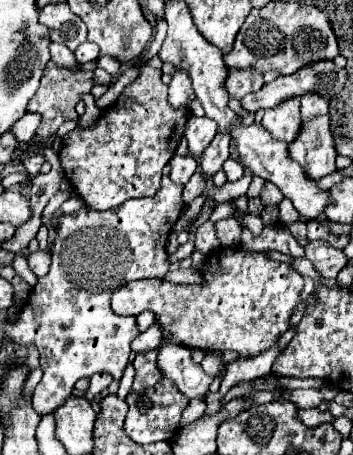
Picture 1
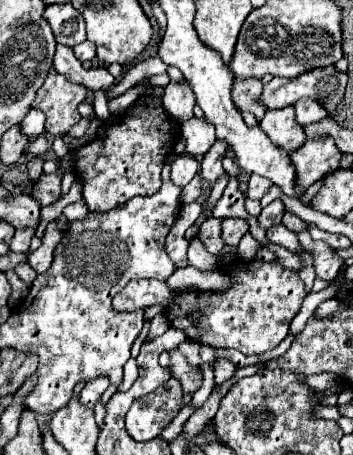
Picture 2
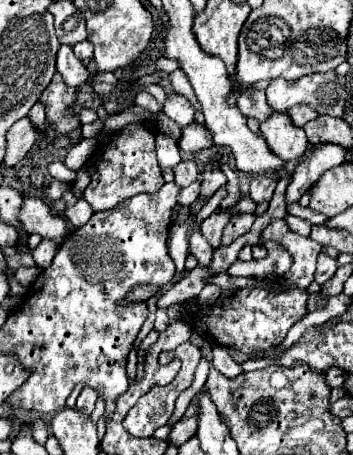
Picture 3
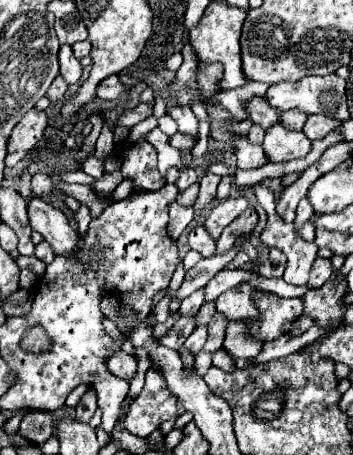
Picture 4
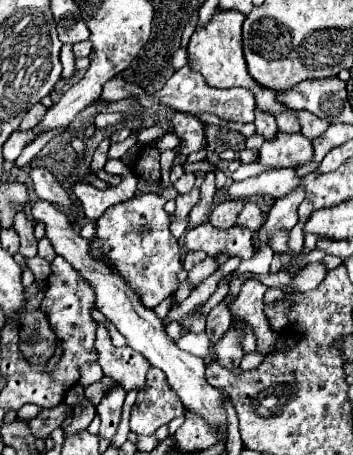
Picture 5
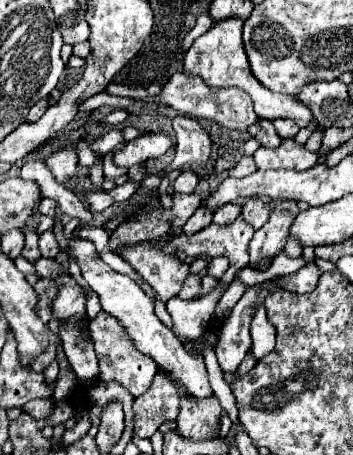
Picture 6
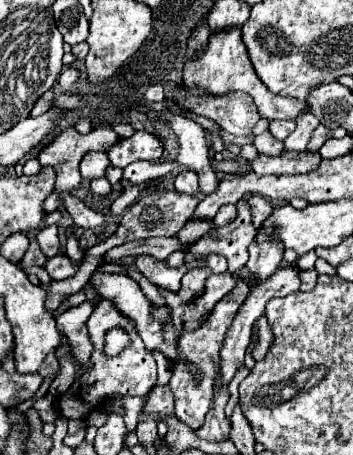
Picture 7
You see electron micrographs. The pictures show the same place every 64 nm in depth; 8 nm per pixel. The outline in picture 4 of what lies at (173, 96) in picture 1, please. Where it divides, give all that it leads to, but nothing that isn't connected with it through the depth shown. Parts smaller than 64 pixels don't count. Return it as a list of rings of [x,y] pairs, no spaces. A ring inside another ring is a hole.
[[[172,106],[170,108],[170,116],[172,116],[172,120],[178,125],[178,132],[194,136],[198,140],[198,119],[190,108]]]

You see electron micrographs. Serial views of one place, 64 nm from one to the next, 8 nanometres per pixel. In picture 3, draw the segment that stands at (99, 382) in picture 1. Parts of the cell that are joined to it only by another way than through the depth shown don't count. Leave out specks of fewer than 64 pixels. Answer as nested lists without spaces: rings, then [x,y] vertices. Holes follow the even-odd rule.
[[[86,386],[86,388],[82,390],[82,394],[78,396],[76,410],[78,410],[78,412],[84,412],[84,416],[90,416],[90,414],[92,414],[92,410],[94,410],[96,400],[98,400],[98,392]]]

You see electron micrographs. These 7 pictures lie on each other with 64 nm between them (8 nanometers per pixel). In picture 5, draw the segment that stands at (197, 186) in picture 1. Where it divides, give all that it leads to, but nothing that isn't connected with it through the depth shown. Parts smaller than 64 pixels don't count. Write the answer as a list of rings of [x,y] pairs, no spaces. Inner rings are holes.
[[[194,188],[192,192],[188,192],[188,194],[180,194],[180,196],[176,196],[176,212],[172,214],[172,220],[184,220],[184,218],[188,218],[188,214],[190,214],[190,210],[194,208],[194,204],[198,202],[198,190]]]

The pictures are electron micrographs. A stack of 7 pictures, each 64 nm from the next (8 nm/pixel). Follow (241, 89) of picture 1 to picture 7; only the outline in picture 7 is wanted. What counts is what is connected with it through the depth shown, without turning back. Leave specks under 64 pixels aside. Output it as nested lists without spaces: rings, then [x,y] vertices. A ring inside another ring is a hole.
[[[268,130],[254,138],[254,146],[258,148],[260,154],[268,154],[268,156],[276,156],[276,154],[280,154],[280,150],[286,150],[284,144],[280,140],[272,138],[272,134]]]

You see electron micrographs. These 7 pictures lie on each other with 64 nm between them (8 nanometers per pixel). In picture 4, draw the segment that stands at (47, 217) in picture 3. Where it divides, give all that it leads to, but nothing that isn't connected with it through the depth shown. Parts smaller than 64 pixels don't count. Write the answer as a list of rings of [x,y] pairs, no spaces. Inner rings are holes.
[[[32,198],[28,204],[28,218],[30,226],[46,238],[56,256],[76,256],[80,234],[72,230],[70,220],[62,210],[56,210],[42,198]]]

